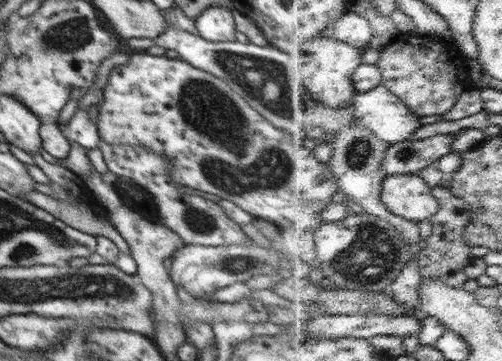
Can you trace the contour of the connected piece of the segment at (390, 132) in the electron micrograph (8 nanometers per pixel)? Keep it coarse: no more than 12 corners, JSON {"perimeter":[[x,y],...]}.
{"perimeter":[[384,84],[359,93],[356,124],[391,145],[414,138],[423,116]]}

